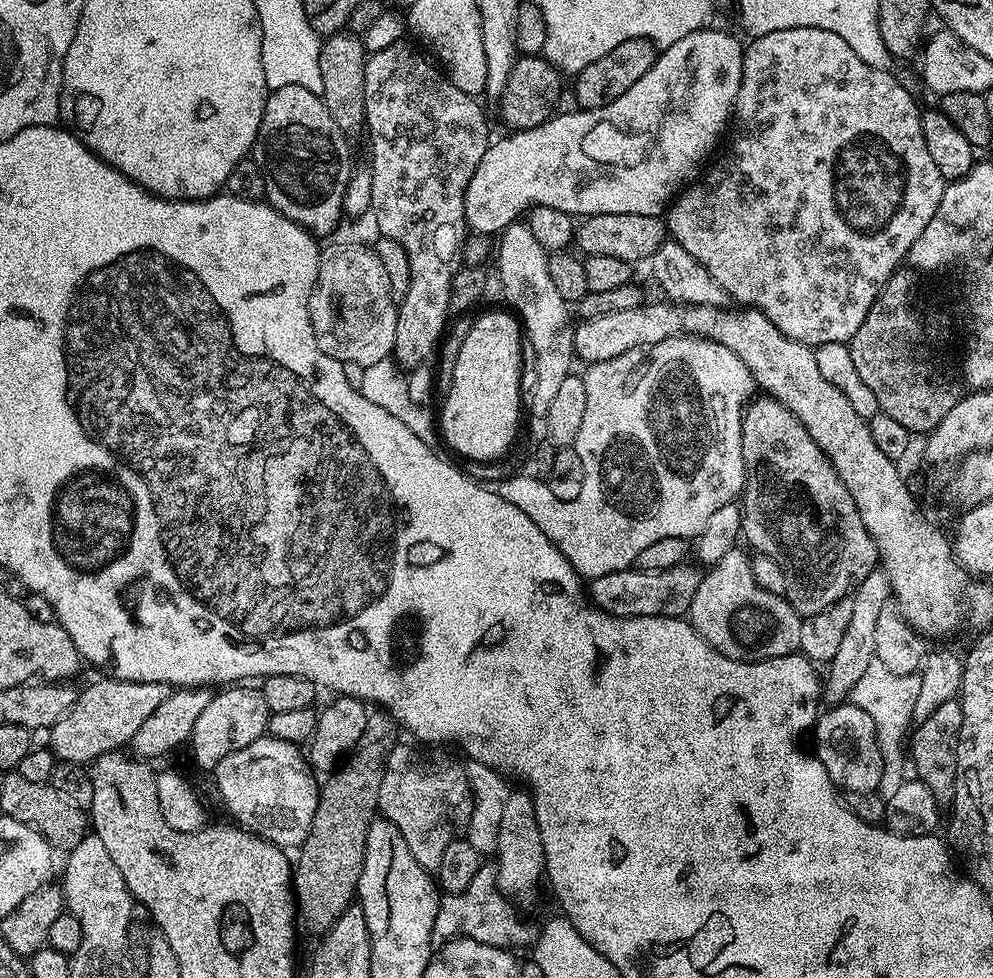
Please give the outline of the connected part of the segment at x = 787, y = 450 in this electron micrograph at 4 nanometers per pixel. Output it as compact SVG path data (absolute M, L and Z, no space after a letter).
M767 394L757 395L745 407L740 421L745 474L740 510L743 539L748 539L747 547L753 553L774 558L782 566L782 574L786 574L783 597L789 606L802 618L813 616L845 599L861 580L877 571L876 543L862 522L850 490L846 490L846 482L838 478L838 470L818 442L810 438L806 426L782 402Z

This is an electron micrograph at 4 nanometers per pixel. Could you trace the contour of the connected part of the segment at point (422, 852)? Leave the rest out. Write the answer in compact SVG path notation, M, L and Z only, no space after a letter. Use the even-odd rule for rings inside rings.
M397 743L395 750L389 754L382 774L382 790L378 790L378 812L383 819L398 828L402 838L406 838L406 846L410 846L414 862L426 869L436 870L446 848L468 827L468 819L472 817L472 785L468 782L467 771L463 767L459 768L450 757L443 756L440 750L412 744Z

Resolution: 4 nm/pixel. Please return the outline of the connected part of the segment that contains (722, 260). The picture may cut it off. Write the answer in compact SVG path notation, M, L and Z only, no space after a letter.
M825 28L774 30L774 34L761 34L749 39L744 50L742 80L734 101L734 115L730 120L732 141L724 157L709 172L707 169L699 179L687 185L671 201L666 212L666 228L671 239L680 244L686 254L698 258L698 262L706 266L710 278L722 286L729 298L737 305L758 309L774 322L774 326L778 326L778 330L782 330L782 334L786 334L786 338L794 338L809 346L830 342L847 344L854 334L858 334L858 326L862 326L866 314L870 314L870 306L874 306L886 282L905 263L910 246L914 246L918 234L926 230L930 218L934 218L934 210L938 210L938 202L942 202L946 181L930 159L930 150L926 150L920 121L922 108L916 105L917 97L906 91L899 79L890 73L888 68L866 66L866 62L862 62L862 58L858 58L842 38L838 38L838 34L830 34L830 30Z

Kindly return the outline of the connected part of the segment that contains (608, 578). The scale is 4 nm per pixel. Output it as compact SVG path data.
M685 562L661 572L644 572L638 567L623 568L621 572L608 572L591 581L591 603L609 616L678 616L683 617L700 585L699 567L691 568Z

